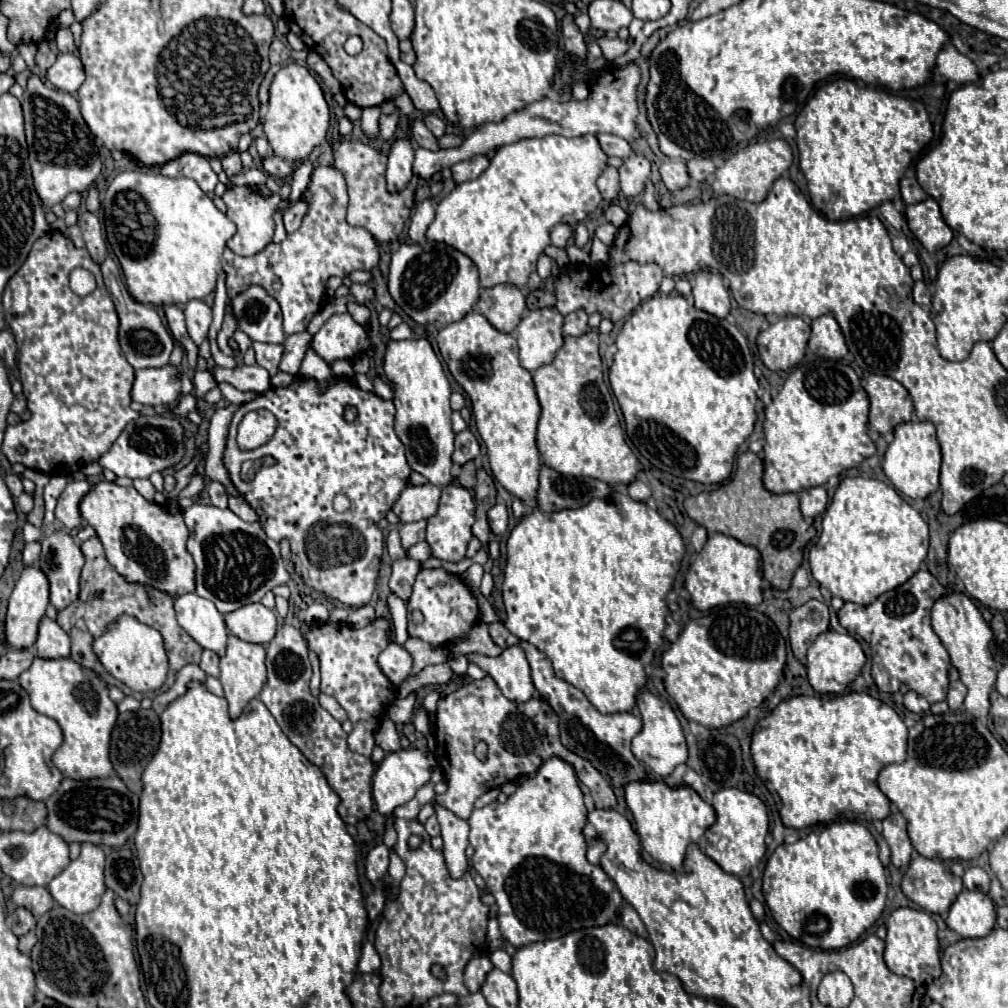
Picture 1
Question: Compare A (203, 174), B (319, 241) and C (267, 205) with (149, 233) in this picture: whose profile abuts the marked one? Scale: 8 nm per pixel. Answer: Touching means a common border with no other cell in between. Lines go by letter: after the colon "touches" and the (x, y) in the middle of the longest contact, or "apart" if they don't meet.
A: touches (185, 176)
B: touches (222, 258)
C: touches (235, 226)

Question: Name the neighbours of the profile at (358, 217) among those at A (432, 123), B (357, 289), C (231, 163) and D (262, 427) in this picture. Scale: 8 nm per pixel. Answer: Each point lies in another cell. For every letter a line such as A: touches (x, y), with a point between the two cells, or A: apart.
A: apart
B: apart
C: apart
D: apart

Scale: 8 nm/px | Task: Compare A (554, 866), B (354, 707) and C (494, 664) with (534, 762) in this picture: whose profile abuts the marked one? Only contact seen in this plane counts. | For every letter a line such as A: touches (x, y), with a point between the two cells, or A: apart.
A: touches (565, 762)
B: apart
C: touches (504, 694)

